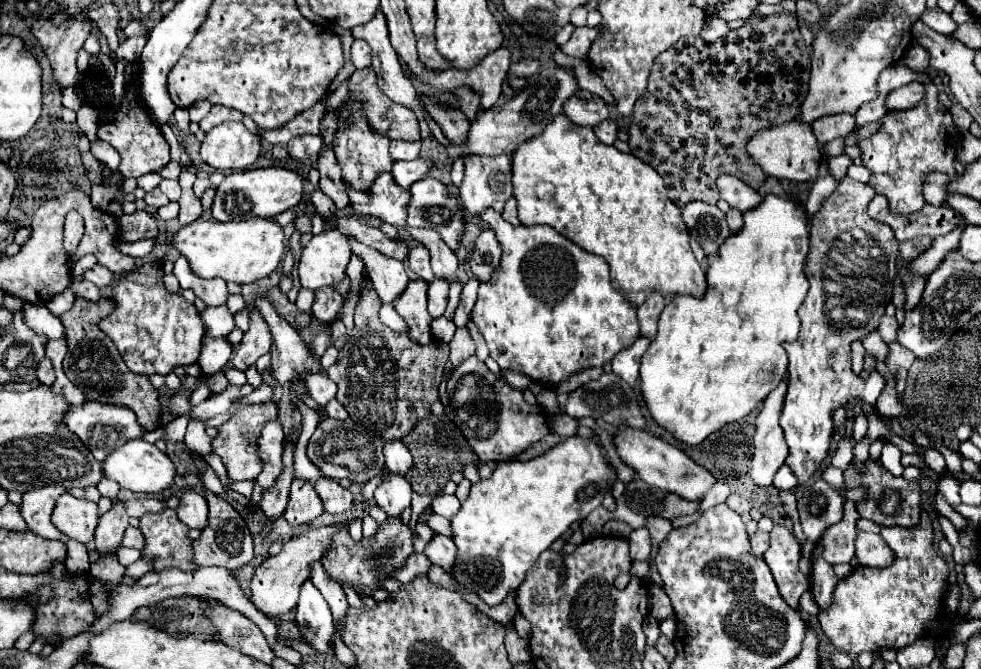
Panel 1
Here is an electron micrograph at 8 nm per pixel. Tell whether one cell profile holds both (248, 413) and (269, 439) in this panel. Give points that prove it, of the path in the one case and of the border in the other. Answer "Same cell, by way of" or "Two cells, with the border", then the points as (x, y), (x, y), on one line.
Two cells, with the border (257, 479), (260, 472), (264, 469), (263, 457), (261, 457), (257, 443), (258, 438), (260, 438), (264, 426), (269, 421), (278, 421)

